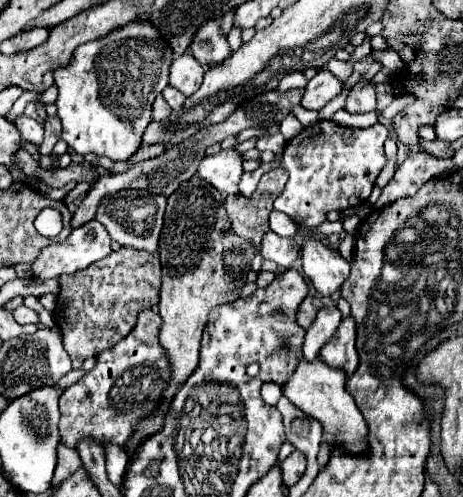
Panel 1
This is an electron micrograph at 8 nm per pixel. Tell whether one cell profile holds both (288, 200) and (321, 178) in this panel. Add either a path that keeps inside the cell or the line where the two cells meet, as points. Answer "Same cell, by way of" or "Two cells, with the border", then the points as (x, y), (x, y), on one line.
Same cell, by way of (303, 192)

